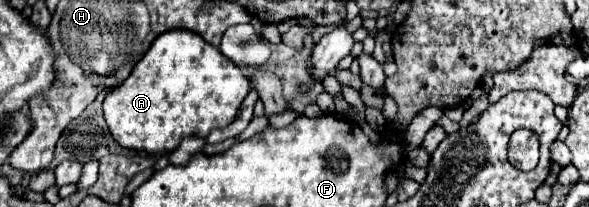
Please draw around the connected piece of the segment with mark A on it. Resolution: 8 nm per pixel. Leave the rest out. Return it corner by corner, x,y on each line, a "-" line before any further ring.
165,32
129,78
103,100
103,116
113,140
129,150
165,154
176,149
186,136
205,138
213,128
233,122
241,100
249,92
243,70
193,32

